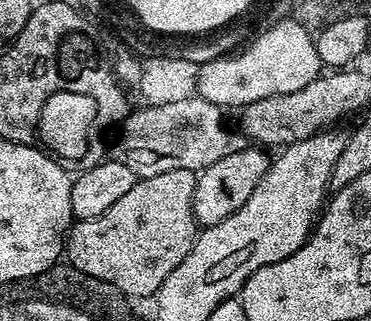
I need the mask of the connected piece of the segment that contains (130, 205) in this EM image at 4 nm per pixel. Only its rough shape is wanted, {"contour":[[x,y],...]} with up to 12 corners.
{"contour":[[196,173],[136,179],[75,220],[65,260],[154,297],[197,235]]}

